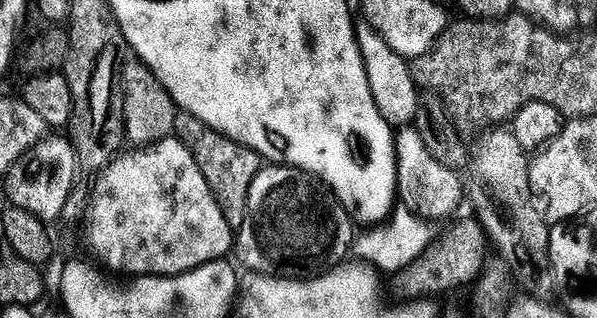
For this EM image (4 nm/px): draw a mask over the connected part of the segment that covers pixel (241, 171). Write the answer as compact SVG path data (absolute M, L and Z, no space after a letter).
M178 113L175 134L195 156L215 200L221 205L221 211L227 224L234 228L240 228L244 222L246 225L249 189L255 176L263 168L261 155L230 138L221 140L220 132L207 124L203 124L203 120L199 120L193 114Z

